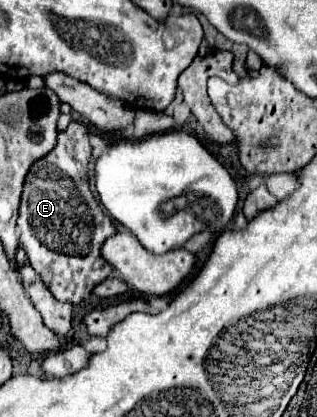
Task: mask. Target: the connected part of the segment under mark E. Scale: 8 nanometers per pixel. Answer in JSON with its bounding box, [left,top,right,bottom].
[17,121,115,303]

